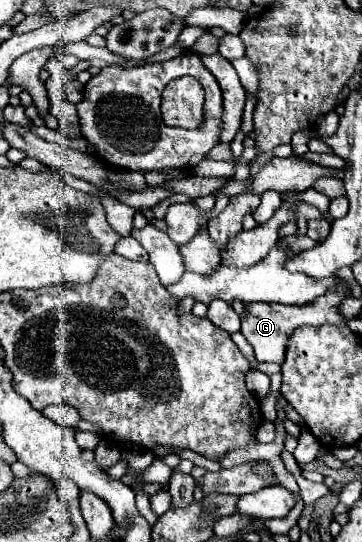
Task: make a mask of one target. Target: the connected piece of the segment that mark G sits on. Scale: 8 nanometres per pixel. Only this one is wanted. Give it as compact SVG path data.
M343 291L323 295L315 299L315 303L307 303L303 307L291 307L291 305L281 305L281 303L251 303L247 305L247 311L241 319L241 333L245 339L251 343L255 349L257 361L265 363L283 363L285 359L285 347L287 339L293 333L293 329L301 325L325 325L325 323L345 323L345 319L337 313L337 305L345 299Z

